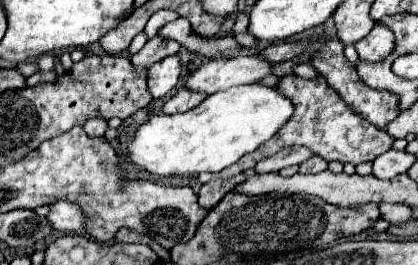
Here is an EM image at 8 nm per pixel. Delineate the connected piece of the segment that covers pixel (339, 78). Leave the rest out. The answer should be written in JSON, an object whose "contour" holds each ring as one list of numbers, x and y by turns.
{"contour":[[328,41,324,47,320,47,318,53,312,57,312,65,340,93,340,97,346,101,346,105,352,111,356,111,362,119,368,119,372,125,376,125,380,129,386,129,388,123,398,117,398,109,396,109,396,101,398,99,394,99,394,95,390,95,388,91,378,91,378,89,366,87,358,79,358,73,354,71,354,67,350,65,350,61,344,57,344,45,340,41]]}

